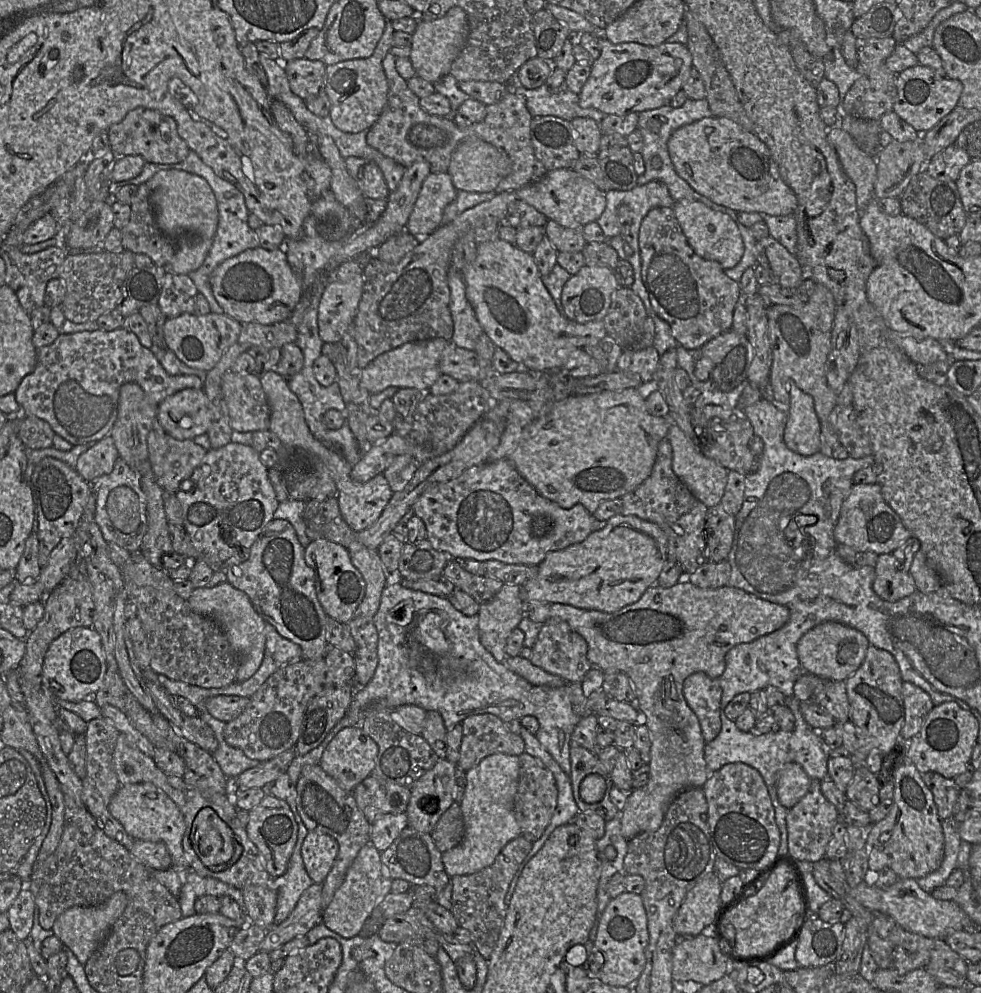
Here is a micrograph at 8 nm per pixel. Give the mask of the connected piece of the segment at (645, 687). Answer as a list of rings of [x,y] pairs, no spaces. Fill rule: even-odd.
[[[683,579],[670,588],[655,584],[637,602],[616,612],[585,610],[559,603],[538,603],[526,604],[526,616],[543,624],[552,618],[567,622],[586,640],[587,659],[592,666],[603,672],[624,672],[635,689],[640,712],[640,720],[636,724],[645,724],[650,730],[651,760],[647,784],[629,792],[621,811],[621,834],[629,841],[640,833],[656,831],[676,795],[688,788],[702,788],[710,776],[704,758],[706,743],[700,723],[683,694],[686,678],[697,672],[703,672],[712,679],[720,678],[726,667],[725,656],[730,649],[780,629],[788,622],[790,611],[786,606],[763,600],[739,588],[723,586],[704,589]]]

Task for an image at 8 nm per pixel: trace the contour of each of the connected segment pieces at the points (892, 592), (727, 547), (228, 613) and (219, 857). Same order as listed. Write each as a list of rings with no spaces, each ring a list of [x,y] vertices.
[[[892,554],[878,555],[874,570],[873,590],[882,600],[896,602],[917,590],[911,574],[899,569]]]
[[[719,504],[708,508],[706,542],[709,562],[727,560],[734,540],[736,518]]]
[[[225,582],[214,587],[194,588],[188,603],[194,612],[217,621],[230,645],[239,654],[240,666],[235,682],[241,683],[253,676],[264,657],[266,621],[256,612],[248,595]]]
[[[205,808],[198,814],[192,825],[190,841],[202,864],[209,870],[218,872],[231,867],[238,860],[242,852],[242,846],[237,840],[237,835],[229,826],[226,828],[227,831],[220,831],[214,826],[211,821],[211,816],[213,815],[217,814],[212,808]]]

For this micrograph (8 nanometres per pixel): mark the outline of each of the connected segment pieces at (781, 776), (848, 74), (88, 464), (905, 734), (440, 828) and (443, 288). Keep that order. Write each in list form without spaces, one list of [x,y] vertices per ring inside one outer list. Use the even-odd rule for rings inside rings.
[[[786,763],[778,772],[777,796],[785,808],[790,809],[808,792],[811,779],[797,763]]]
[[[833,44],[831,51],[823,58],[824,77],[838,88],[840,99],[845,97],[854,82],[859,78],[856,68],[849,66],[838,46]]]
[[[106,436],[79,456],[75,469],[92,484],[98,478],[110,474],[119,457],[113,438]]]
[[[903,681],[902,695],[905,722],[900,737],[901,741],[908,742],[919,732],[934,704],[927,692],[910,682]]]
[[[453,802],[441,815],[431,835],[441,853],[452,849],[462,841],[464,822],[460,803]]]
[[[504,191],[489,201],[465,210],[451,222],[440,225],[431,235],[421,238],[420,243],[396,264],[380,260],[375,251],[370,254],[362,271],[363,293],[354,319],[360,369],[378,355],[408,342],[434,338],[451,340],[454,324],[449,307],[448,271],[453,248],[458,239],[469,230],[474,230],[476,222],[483,217],[505,220],[510,203],[516,199],[516,191]]]

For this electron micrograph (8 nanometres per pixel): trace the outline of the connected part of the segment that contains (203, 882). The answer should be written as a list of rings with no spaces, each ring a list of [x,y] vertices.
[[[190,870],[183,874],[183,885],[180,896],[178,897],[182,916],[190,917],[195,915],[195,901],[200,897],[208,895],[216,897],[231,897],[238,903],[245,915],[245,903],[242,890],[214,878],[202,877],[195,871]]]

